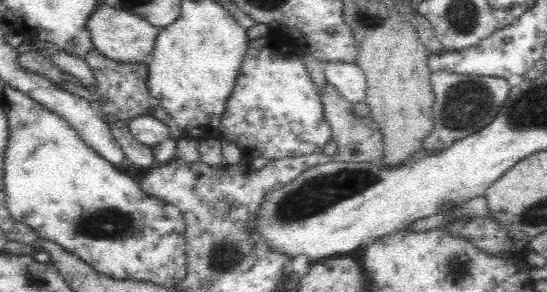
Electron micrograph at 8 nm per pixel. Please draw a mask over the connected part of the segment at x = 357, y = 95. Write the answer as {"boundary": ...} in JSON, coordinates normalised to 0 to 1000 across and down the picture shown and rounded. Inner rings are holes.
{"boundary":[[[596,209],[590,216],[594,284],[607,291],[614,312],[636,342],[640,360],[665,346],[669,281],[665,247],[651,216],[631,209]]]}

